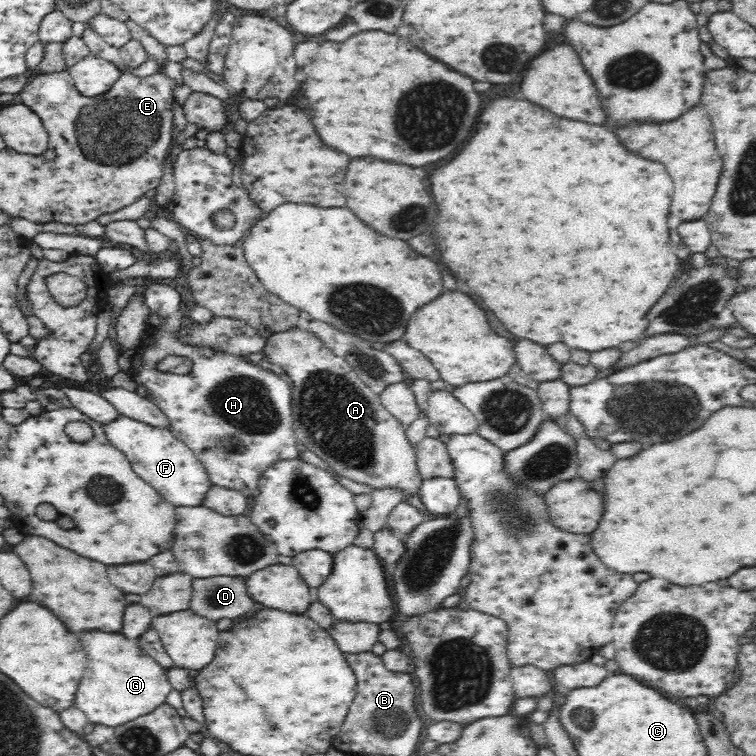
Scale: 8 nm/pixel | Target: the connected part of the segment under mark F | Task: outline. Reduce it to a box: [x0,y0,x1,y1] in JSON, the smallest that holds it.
[104,414,212,508]

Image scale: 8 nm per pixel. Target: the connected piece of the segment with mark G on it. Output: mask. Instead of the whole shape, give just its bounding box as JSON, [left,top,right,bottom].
[74,632,173,729]

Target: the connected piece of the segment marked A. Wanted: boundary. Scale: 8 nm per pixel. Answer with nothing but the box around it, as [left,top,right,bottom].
[263,326,420,495]

